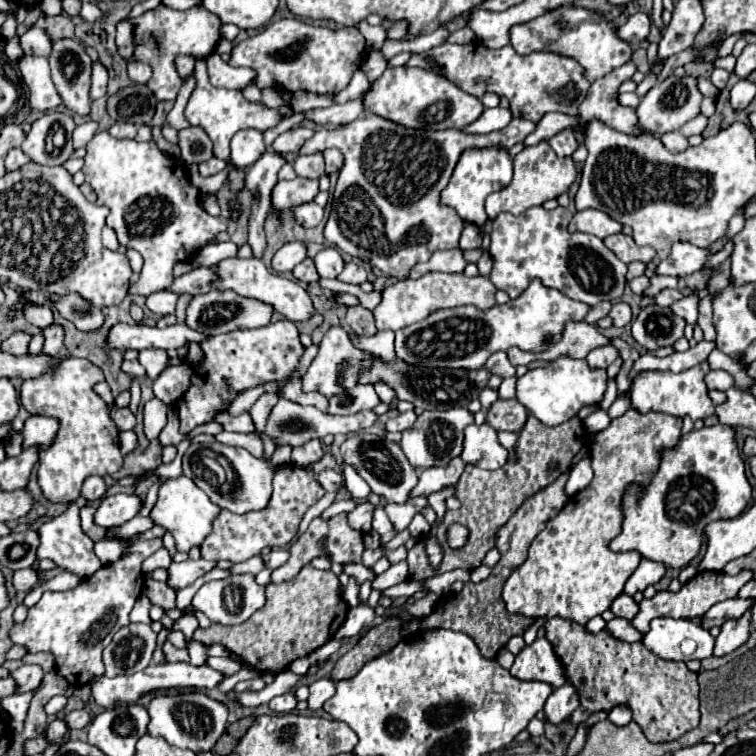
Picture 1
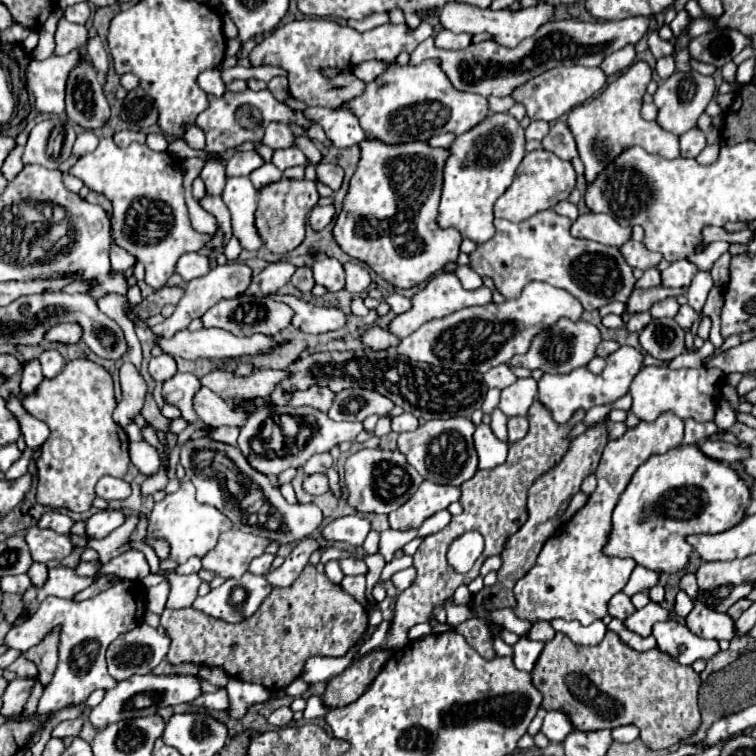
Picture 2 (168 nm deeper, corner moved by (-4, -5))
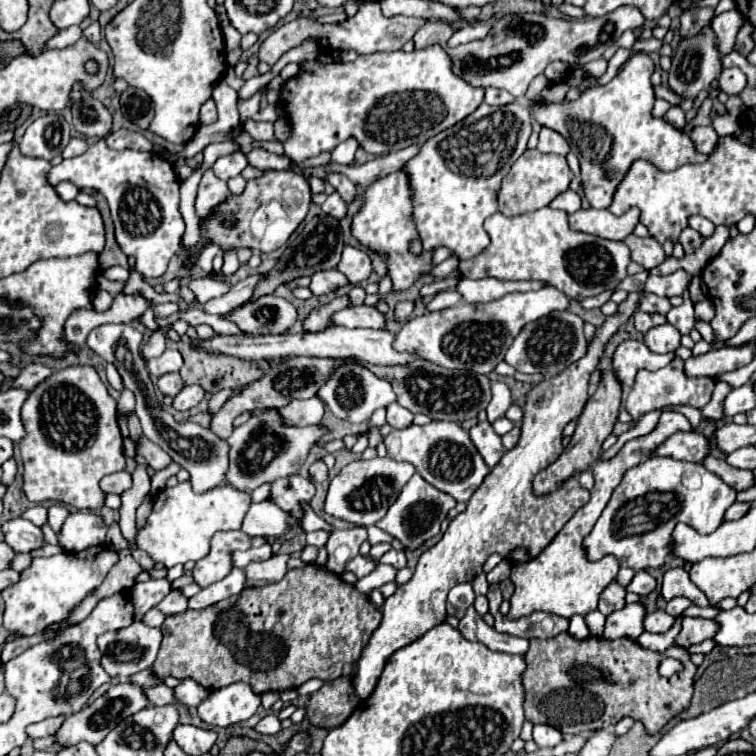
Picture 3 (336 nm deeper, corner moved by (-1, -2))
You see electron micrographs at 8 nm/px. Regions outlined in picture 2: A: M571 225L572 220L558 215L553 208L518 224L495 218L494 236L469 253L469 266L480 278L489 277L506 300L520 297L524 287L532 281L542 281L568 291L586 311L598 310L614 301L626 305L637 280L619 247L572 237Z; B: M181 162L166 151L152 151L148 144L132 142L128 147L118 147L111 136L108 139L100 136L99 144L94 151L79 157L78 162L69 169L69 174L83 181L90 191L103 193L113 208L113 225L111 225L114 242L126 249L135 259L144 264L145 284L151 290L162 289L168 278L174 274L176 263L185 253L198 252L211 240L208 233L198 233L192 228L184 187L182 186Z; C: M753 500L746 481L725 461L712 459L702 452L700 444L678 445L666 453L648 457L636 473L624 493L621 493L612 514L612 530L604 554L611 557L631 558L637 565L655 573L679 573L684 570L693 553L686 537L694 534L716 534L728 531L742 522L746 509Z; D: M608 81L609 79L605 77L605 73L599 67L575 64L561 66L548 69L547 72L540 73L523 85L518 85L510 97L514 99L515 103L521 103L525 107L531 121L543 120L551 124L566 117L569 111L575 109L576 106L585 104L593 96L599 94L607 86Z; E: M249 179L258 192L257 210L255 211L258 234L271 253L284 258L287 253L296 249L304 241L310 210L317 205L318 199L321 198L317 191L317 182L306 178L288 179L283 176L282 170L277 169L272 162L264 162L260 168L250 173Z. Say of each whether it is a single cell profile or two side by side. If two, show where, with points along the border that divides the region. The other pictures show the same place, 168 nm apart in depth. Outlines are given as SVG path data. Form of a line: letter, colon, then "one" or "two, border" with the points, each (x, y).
A: one
B: one
C: one
D: one
E: two, border (283, 176), (266, 184), (258, 192)

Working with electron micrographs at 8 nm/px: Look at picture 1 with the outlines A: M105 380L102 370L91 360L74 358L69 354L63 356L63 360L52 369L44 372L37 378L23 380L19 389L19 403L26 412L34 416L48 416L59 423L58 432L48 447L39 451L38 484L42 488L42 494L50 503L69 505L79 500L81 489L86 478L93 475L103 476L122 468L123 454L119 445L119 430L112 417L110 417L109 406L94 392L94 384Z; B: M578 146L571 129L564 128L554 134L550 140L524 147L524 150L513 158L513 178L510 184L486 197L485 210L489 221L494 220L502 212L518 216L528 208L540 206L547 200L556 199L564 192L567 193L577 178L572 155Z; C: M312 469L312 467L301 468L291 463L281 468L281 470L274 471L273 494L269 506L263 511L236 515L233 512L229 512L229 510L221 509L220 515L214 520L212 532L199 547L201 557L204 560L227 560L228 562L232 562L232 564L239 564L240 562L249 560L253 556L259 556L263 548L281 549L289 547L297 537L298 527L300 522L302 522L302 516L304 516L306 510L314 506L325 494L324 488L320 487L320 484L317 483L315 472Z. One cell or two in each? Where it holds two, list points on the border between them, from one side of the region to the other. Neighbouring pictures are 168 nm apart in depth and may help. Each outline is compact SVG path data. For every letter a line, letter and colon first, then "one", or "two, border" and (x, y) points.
A: one
B: two, border (547, 141), (547, 144), (556, 154), (571, 157)
C: one

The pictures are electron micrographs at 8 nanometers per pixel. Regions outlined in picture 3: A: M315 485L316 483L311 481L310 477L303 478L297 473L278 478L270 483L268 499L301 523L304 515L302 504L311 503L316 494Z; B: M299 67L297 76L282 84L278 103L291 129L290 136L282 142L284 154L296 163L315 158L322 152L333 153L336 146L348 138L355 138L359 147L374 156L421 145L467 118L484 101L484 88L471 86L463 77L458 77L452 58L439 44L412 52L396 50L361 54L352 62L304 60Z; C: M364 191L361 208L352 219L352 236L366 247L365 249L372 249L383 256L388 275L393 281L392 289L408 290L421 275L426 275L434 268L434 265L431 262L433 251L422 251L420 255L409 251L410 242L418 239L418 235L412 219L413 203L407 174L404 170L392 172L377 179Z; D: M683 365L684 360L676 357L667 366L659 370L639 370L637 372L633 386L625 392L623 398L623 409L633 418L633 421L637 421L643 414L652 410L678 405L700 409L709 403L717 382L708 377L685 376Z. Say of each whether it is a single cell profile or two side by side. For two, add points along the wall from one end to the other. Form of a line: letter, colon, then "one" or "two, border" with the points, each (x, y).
A: one
B: one
C: one
D: one

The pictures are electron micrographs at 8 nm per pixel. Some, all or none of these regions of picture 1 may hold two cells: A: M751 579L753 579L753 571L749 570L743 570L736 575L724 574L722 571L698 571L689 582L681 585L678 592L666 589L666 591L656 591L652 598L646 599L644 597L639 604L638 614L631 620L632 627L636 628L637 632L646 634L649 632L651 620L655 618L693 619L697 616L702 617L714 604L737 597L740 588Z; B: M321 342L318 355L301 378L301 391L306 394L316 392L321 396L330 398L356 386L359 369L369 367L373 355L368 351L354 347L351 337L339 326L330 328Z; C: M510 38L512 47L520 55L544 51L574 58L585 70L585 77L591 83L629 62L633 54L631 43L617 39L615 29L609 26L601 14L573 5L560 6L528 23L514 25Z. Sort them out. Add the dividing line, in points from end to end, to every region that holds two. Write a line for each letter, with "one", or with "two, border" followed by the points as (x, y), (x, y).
A: one
B: one
C: one

